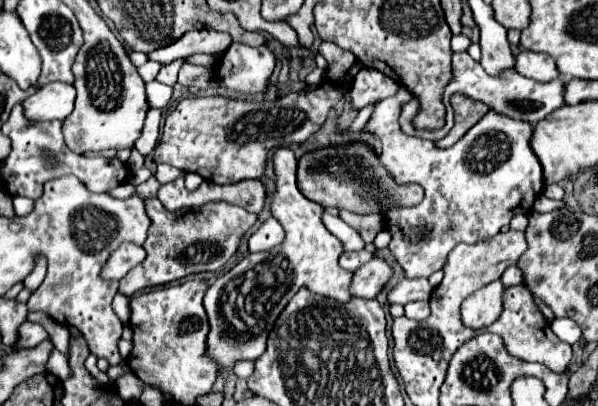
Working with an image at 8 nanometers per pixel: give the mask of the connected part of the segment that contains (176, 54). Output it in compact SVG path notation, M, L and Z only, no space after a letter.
M208 28L190 30L182 38L178 38L176 42L172 42L170 46L164 46L164 48L150 52L148 60L154 60L154 62L166 66L178 58L186 58L186 56L198 54L198 52L204 52L204 54L222 52L230 46L230 42L232 40L228 34L222 34L216 30L208 30Z

